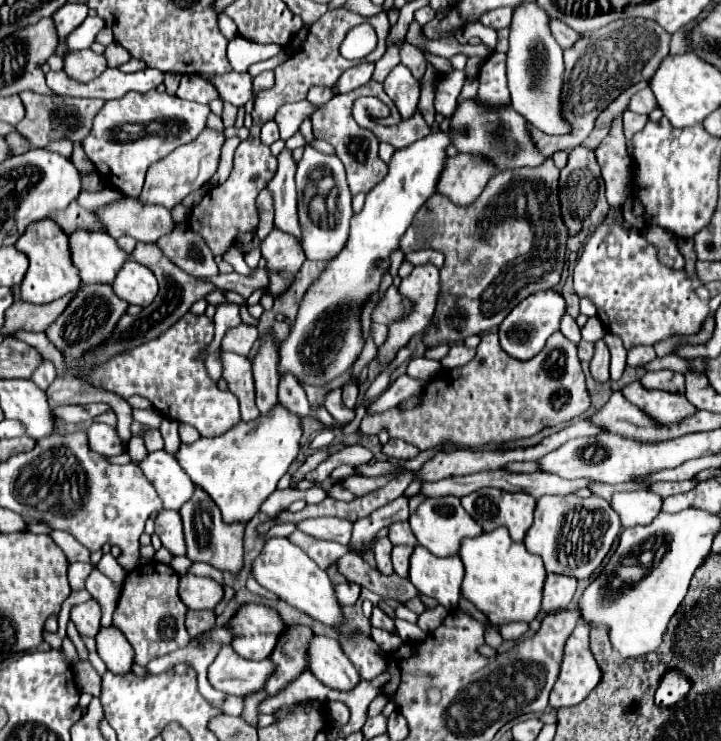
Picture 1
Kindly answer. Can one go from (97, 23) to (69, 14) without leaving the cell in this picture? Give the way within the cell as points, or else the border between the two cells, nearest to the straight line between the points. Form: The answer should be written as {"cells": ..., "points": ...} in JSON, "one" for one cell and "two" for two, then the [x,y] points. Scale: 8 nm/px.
{"cells":"two","points":[[69,52],[66,39],[89,15]]}

